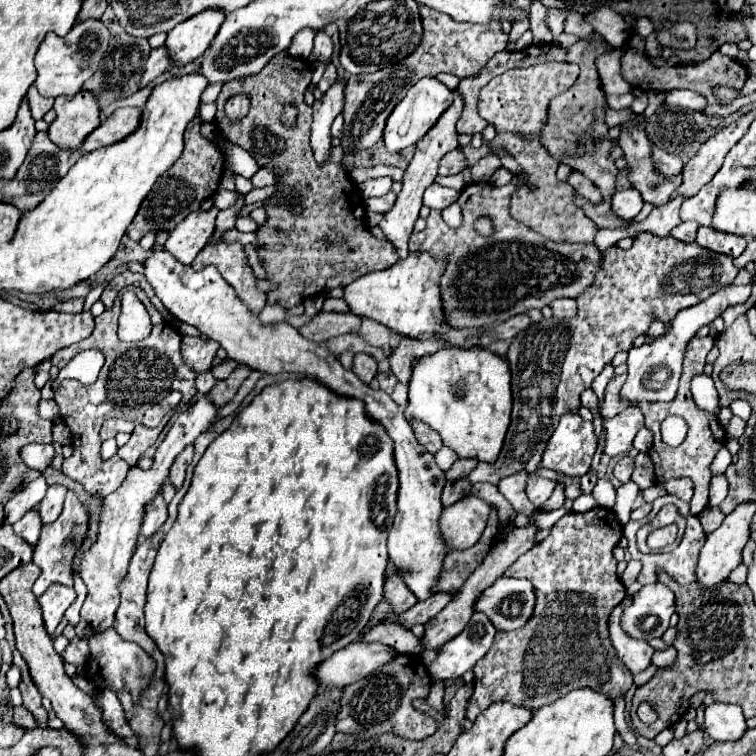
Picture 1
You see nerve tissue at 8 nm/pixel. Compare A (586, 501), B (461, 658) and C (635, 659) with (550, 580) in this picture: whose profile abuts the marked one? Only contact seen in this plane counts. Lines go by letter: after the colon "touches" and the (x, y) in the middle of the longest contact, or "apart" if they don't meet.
A: touches (585, 511)
B: touches (487, 651)
C: touches (612, 645)

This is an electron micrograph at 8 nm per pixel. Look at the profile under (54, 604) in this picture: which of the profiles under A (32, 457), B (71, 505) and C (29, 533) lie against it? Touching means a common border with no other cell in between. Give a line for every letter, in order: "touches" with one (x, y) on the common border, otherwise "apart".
A: apart
B: touches (52, 585)
C: apart

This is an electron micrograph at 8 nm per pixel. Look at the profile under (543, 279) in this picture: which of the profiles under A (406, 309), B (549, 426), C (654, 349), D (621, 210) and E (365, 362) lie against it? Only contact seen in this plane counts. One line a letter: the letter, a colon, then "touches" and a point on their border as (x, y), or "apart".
A: touches (439, 281)
B: touches (594, 275)
C: apart
D: apart
E: apart

